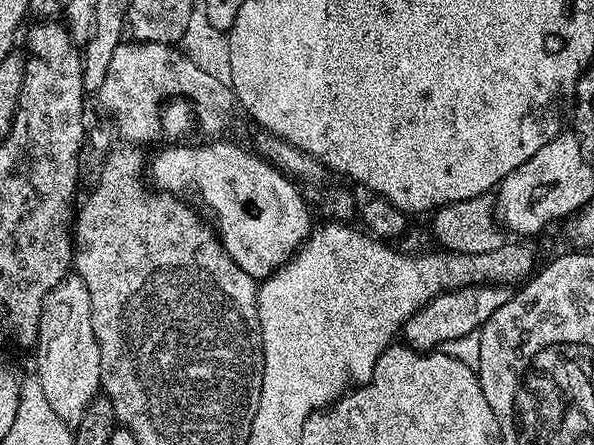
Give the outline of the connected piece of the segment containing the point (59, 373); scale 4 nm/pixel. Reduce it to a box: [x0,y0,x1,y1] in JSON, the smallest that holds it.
[35,276,101,425]

